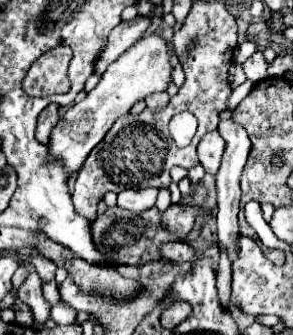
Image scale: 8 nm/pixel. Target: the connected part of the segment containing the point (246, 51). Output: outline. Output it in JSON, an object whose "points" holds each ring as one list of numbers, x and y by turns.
{"points":[[246,41,234,49,234,61,238,64,243,64,256,51,257,46,251,41]]}

